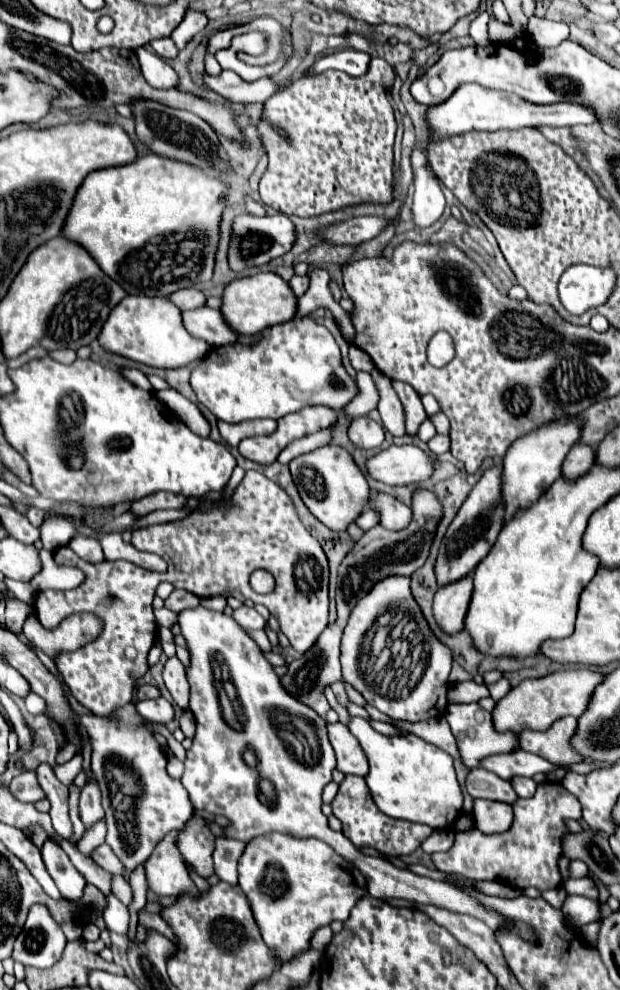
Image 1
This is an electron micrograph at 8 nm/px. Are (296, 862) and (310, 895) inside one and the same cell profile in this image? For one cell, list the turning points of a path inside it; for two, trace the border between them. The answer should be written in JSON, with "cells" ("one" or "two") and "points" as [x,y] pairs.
{"cells":"one","points":[[301,890]]}

